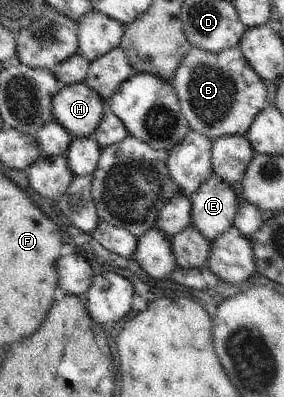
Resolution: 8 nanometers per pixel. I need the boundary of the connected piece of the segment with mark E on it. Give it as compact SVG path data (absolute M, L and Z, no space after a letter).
M215 174L190 198L192 223L210 243L230 231L239 209L232 185Z

